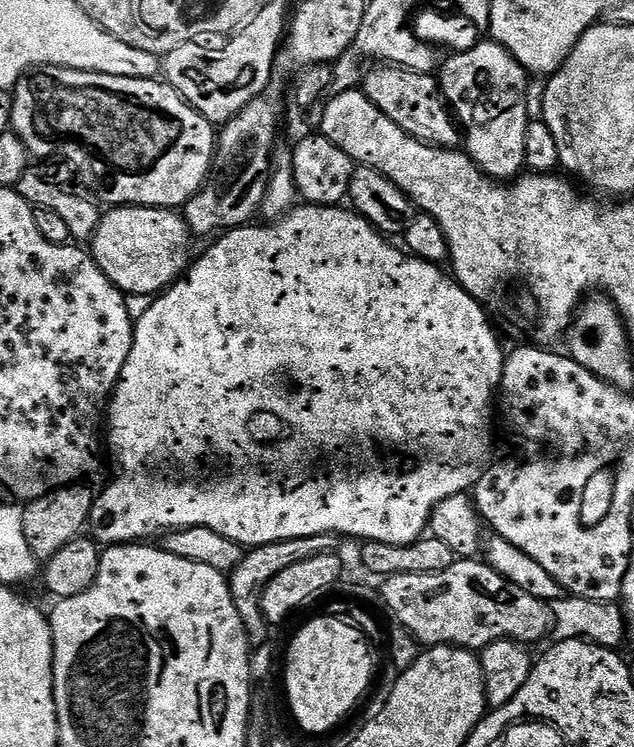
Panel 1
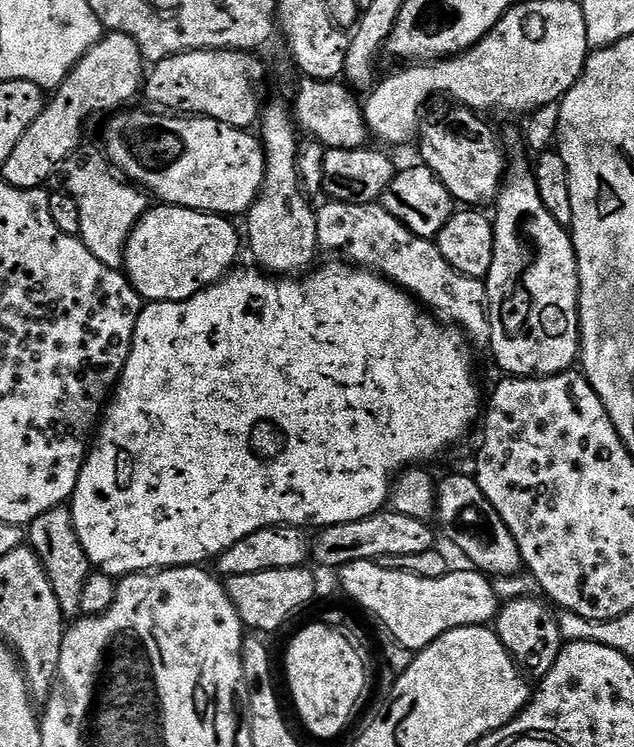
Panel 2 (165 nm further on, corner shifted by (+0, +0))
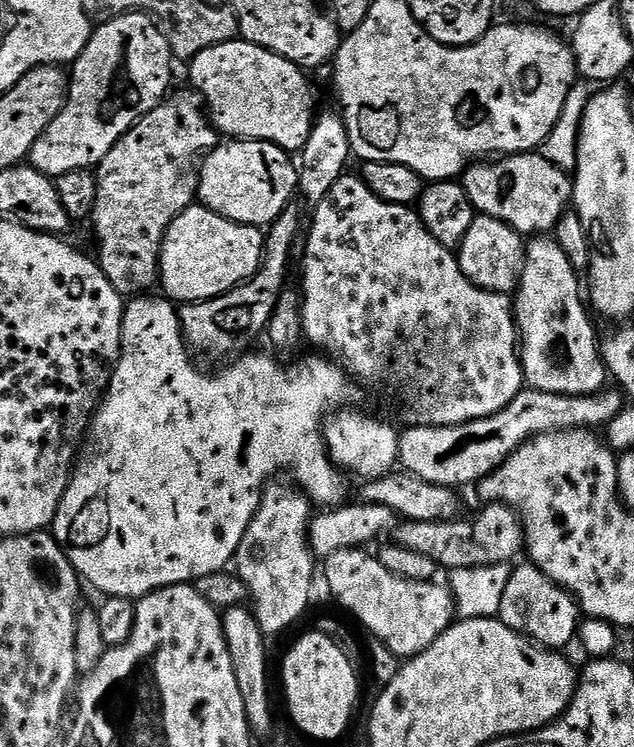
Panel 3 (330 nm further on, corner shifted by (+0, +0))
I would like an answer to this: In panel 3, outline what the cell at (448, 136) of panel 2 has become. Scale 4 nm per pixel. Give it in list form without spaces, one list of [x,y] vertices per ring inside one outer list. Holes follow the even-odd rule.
[[[539,151],[501,156],[495,162],[472,162],[462,173],[462,183],[477,213],[498,218],[521,234],[548,234],[573,203],[573,177]]]

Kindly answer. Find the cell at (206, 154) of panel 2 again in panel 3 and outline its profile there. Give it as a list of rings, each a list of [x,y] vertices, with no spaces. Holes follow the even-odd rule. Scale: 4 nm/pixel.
[[[235,138],[229,139],[227,142],[217,143],[216,147],[211,152],[207,153],[199,161],[198,164],[198,200],[205,208],[214,210],[220,216],[225,216],[227,220],[233,220],[239,224],[251,224],[253,228],[263,229],[265,226],[272,225],[278,218],[278,214],[282,214],[282,210],[286,208],[288,203],[293,201],[293,198],[298,192],[298,168],[293,162],[293,157],[285,152],[283,148],[278,147],[276,144],[271,144],[269,140],[237,140]]]

